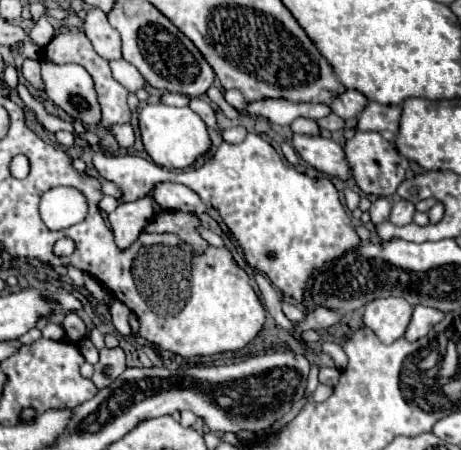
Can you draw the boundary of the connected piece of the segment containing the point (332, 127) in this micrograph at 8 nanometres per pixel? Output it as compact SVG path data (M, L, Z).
M330 113L330 115L322 117L322 119L318 119L316 123L318 123L320 129L324 129L324 131L338 131L338 129L344 129L344 121L342 121L338 115L334 115L334 113Z

